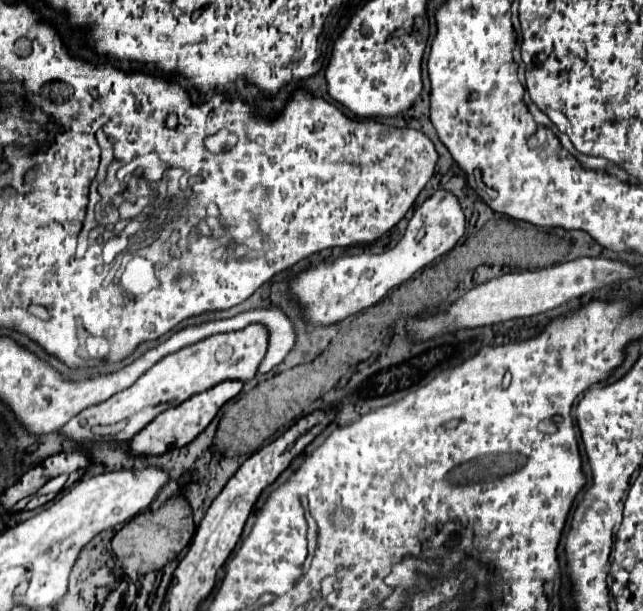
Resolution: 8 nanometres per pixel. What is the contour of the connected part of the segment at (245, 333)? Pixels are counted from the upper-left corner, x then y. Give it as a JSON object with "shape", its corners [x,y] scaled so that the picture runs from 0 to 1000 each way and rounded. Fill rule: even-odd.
{"shape":[[[387,532],[378,542],[365,545],[344,545],[322,552],[303,565],[294,565],[275,578],[266,578],[253,584],[244,597],[238,597],[222,617],[210,624],[201,637],[176,646],[157,663],[138,666],[117,679],[98,702],[95,712],[110,722],[132,722],[142,718],[145,699],[151,696],[182,696],[191,692],[191,702],[179,712],[182,725],[207,718],[235,686],[241,686],[247,676],[253,676],[263,666],[281,663],[294,650],[316,643],[337,627],[347,624],[387,624],[397,617],[397,607],[412,584],[415,574],[415,542],[406,532]]]}

